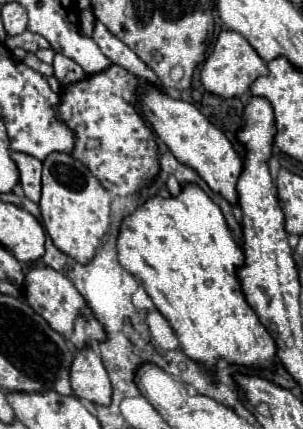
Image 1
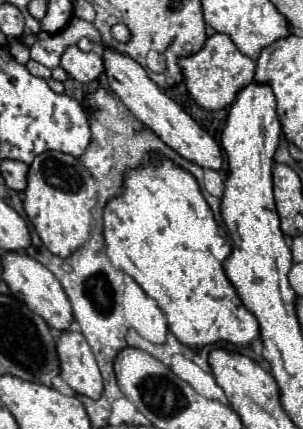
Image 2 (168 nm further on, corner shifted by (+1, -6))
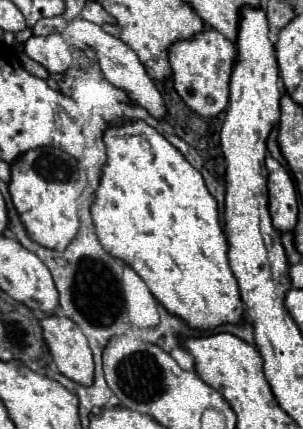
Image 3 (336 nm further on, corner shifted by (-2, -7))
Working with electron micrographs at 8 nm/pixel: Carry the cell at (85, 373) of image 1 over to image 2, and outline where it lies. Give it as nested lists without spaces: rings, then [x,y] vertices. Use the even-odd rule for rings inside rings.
[[[60,331],[56,351],[60,359],[60,377],[76,393],[98,399],[98,395],[102,395],[102,375],[84,335],[78,331]]]

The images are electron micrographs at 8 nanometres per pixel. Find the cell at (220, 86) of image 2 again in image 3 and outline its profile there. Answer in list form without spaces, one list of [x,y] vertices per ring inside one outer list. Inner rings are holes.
[[[205,30],[193,40],[175,42],[169,48],[169,62],[173,68],[173,84],[183,102],[199,116],[217,116],[229,104],[229,78],[237,62],[237,48],[217,30]]]

